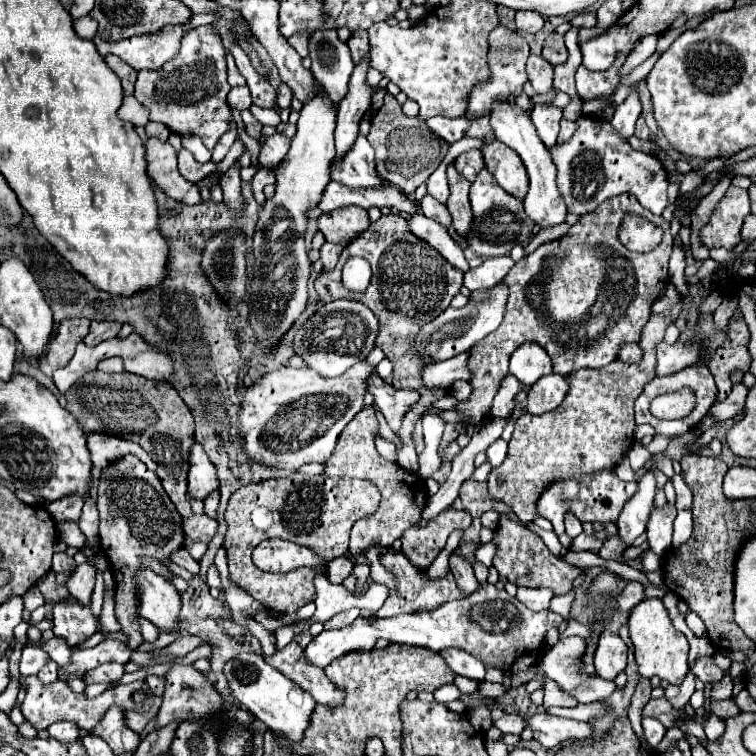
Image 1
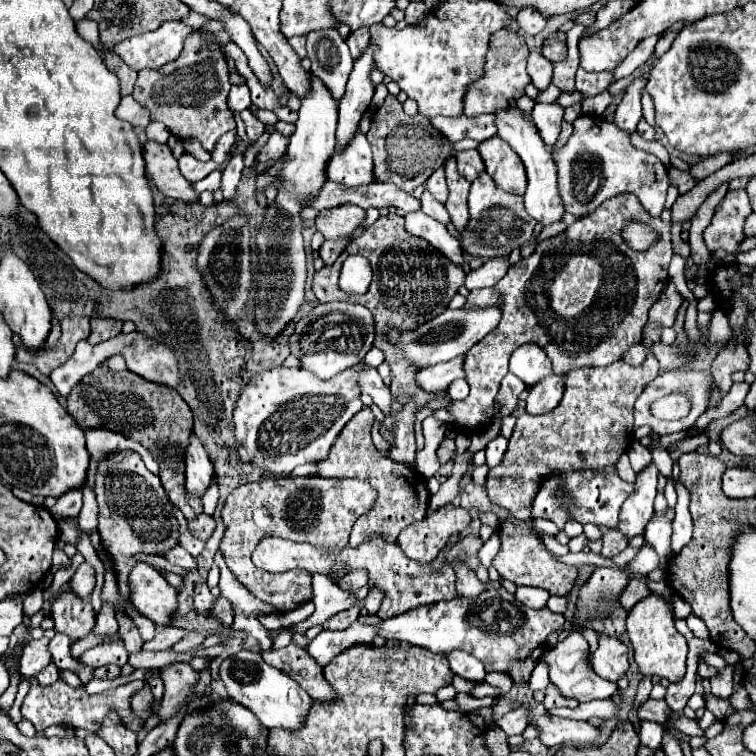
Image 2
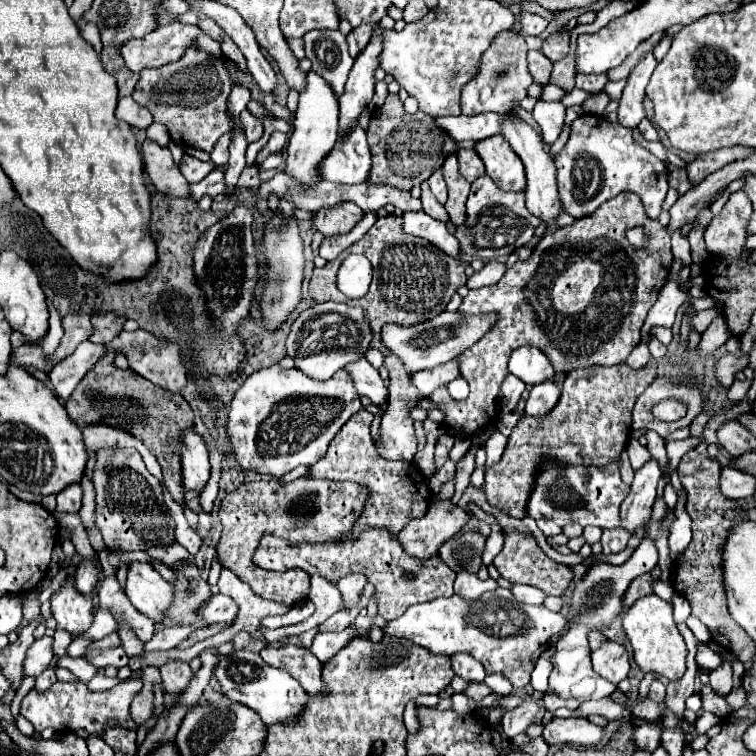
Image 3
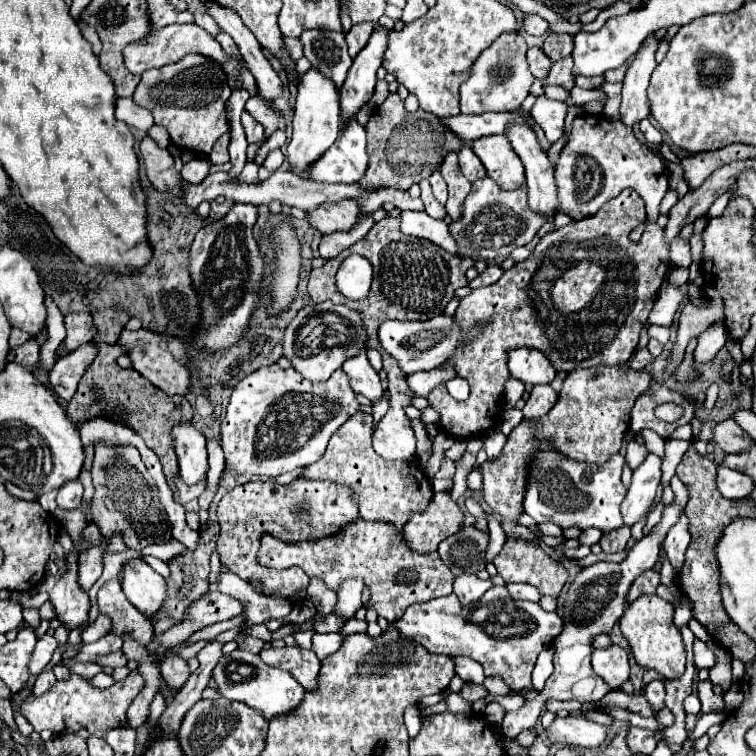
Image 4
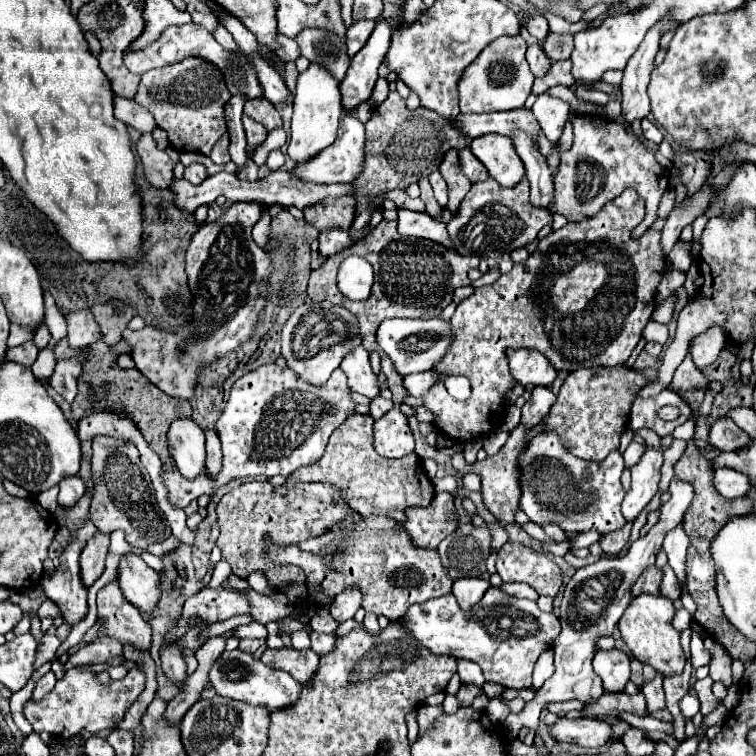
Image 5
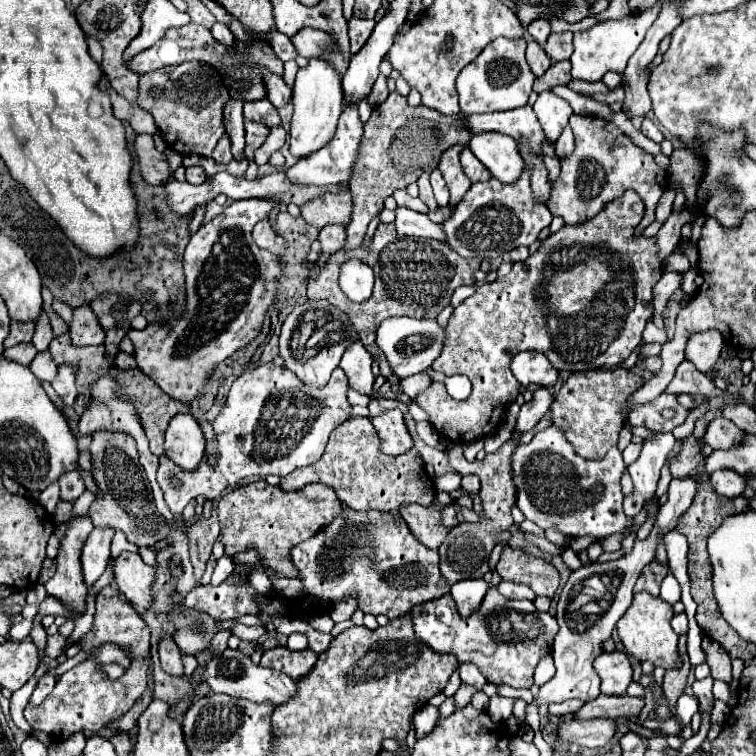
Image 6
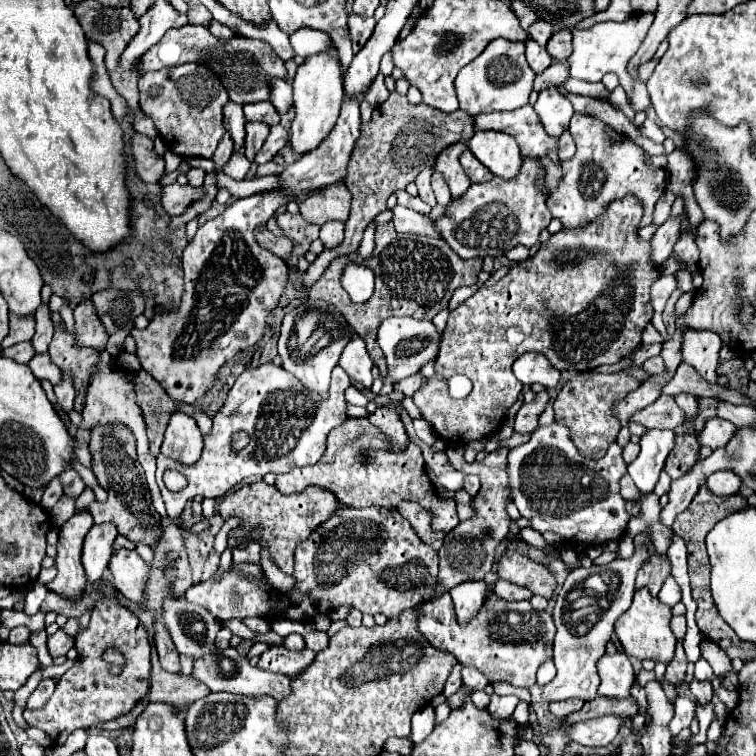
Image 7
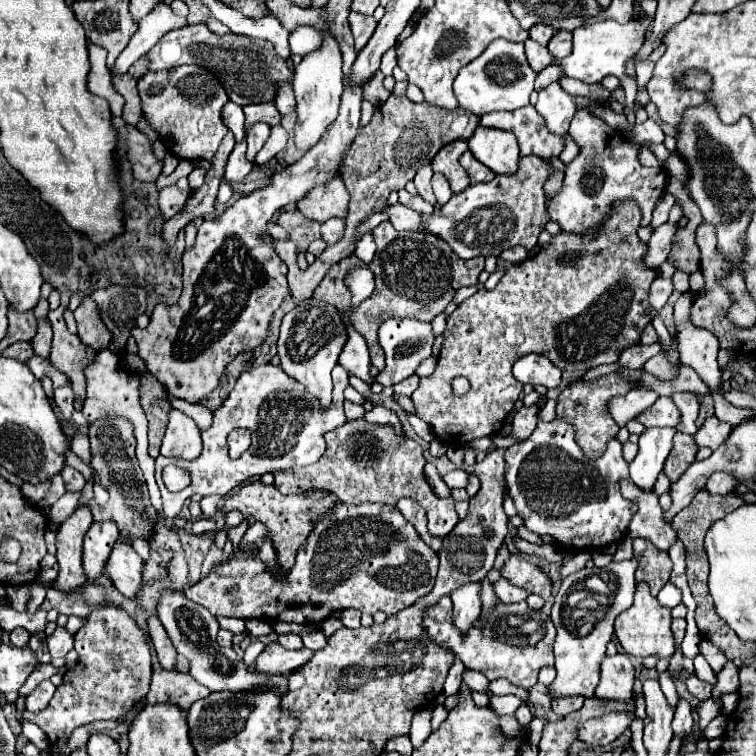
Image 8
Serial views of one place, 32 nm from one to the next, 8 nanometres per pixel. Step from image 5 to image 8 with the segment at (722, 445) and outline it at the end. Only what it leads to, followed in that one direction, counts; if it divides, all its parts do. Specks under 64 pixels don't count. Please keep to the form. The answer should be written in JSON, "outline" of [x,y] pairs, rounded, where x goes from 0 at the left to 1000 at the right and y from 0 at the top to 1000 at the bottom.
{"outline":[[[937,550],[931,556],[931,561],[923,566],[923,571],[918,574],[921,590],[937,590],[942,595],[947,595],[966,574],[966,561],[952,558],[947,550]]]}

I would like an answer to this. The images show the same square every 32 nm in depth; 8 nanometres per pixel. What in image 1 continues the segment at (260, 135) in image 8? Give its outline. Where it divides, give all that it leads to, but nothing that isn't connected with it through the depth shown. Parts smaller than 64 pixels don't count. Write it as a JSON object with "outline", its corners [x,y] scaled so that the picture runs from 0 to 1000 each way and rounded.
{"outline":[[[320,146],[317,151],[320,151],[320,159],[323,159],[323,164],[325,164],[325,175],[328,175],[328,180],[333,180],[333,183],[341,185],[344,177],[347,177],[347,164],[333,153],[331,146]]]}

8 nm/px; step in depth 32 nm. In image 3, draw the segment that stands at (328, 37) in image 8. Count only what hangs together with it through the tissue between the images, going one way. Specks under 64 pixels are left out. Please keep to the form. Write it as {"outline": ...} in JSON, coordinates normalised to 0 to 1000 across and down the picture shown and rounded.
{"outline":[[[415,93],[405,98],[405,111],[394,130],[394,146],[389,153],[389,175],[381,188],[381,206],[378,206],[378,228],[394,235],[402,243],[418,241],[418,222],[426,209],[439,198],[442,188],[447,185],[447,127],[442,124],[439,114]]]}

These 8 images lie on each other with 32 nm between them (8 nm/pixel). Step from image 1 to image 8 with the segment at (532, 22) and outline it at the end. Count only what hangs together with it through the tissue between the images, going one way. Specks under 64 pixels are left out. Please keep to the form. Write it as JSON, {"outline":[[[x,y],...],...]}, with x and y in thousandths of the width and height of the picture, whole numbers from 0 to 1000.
{"outline":[[[709,32],[709,34],[701,37],[701,50],[709,53],[712,58],[717,58],[717,61],[725,61],[730,48],[733,48],[733,40],[728,34],[722,34],[722,32]]]}

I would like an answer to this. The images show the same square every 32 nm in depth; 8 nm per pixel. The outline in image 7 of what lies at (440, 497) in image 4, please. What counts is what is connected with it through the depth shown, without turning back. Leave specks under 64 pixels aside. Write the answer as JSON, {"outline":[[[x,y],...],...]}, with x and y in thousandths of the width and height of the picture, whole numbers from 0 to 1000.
{"outline":[[[532,661],[526,667],[526,677],[545,693],[545,698],[550,701],[550,706],[556,709],[556,714],[566,722],[571,722],[574,728],[579,728],[585,722],[585,714],[587,714],[587,706],[582,704],[571,704],[569,698],[569,677],[561,675],[556,667],[550,664],[537,664]]]}

